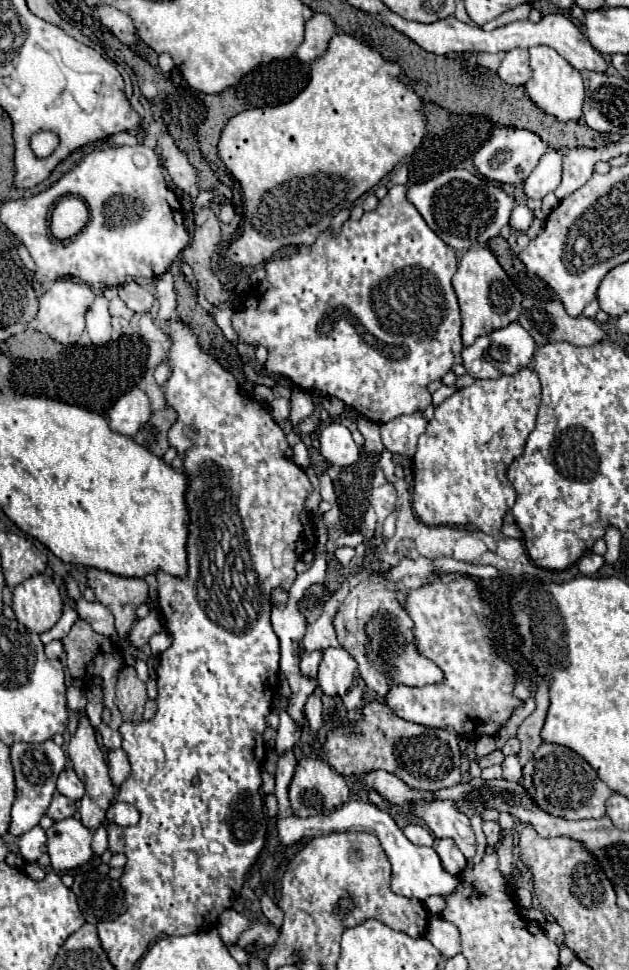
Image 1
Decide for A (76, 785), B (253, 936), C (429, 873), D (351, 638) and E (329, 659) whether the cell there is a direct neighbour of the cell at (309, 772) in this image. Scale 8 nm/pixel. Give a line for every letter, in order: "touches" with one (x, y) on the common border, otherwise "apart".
A: apart
B: apart
C: touches (312, 815)
D: apart
E: apart

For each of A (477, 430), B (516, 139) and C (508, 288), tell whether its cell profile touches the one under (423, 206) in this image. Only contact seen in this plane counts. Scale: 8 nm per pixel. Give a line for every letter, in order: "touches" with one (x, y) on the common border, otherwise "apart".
A: apart
B: touches (484, 177)
C: touches (473, 246)

